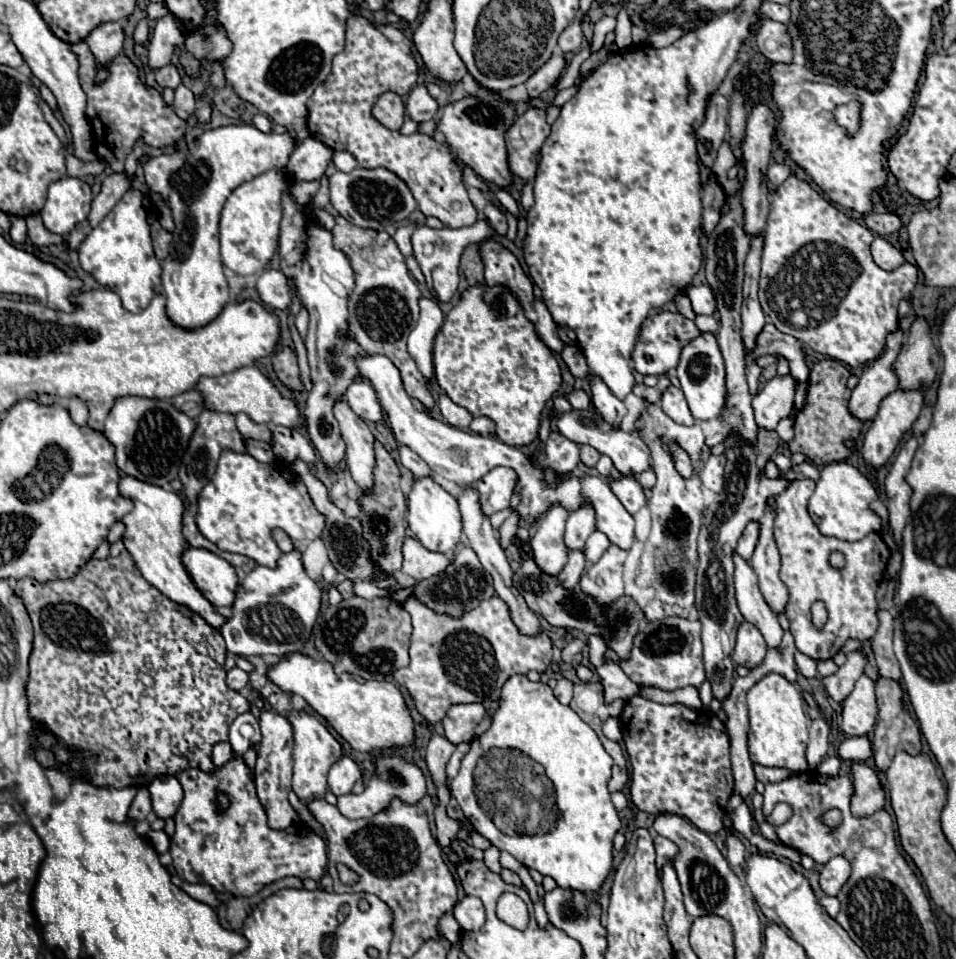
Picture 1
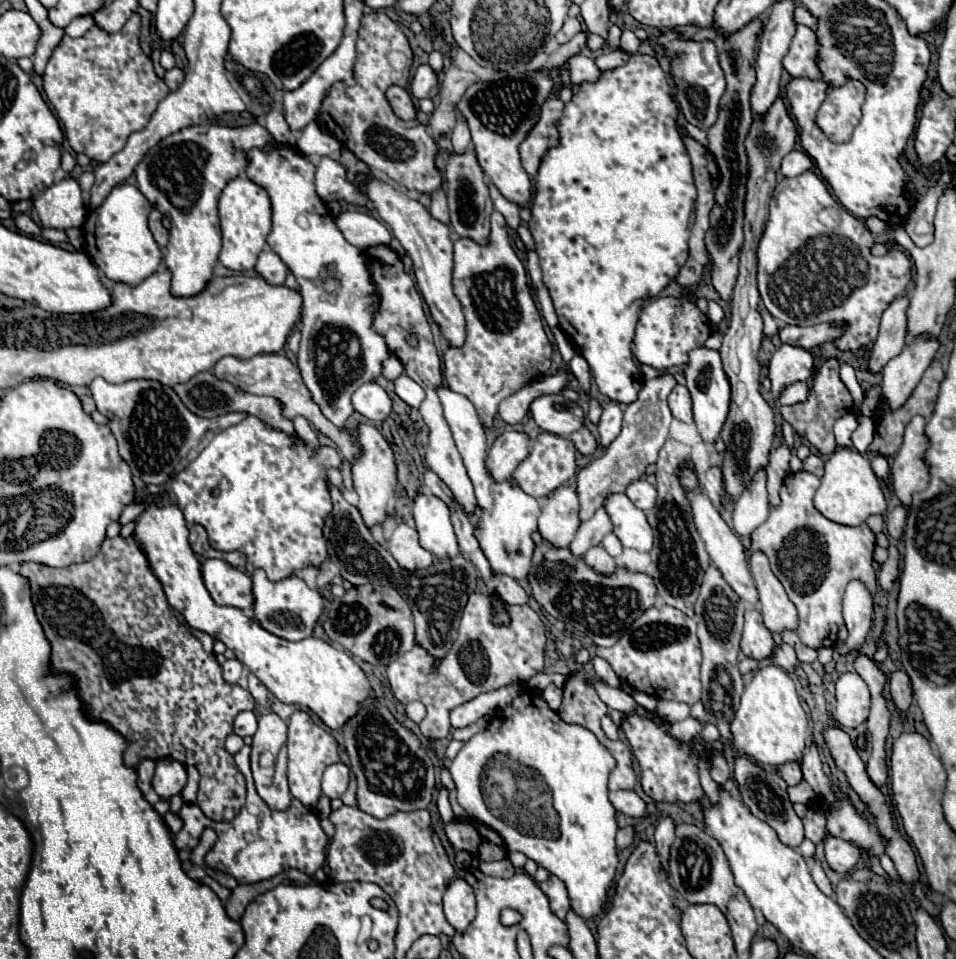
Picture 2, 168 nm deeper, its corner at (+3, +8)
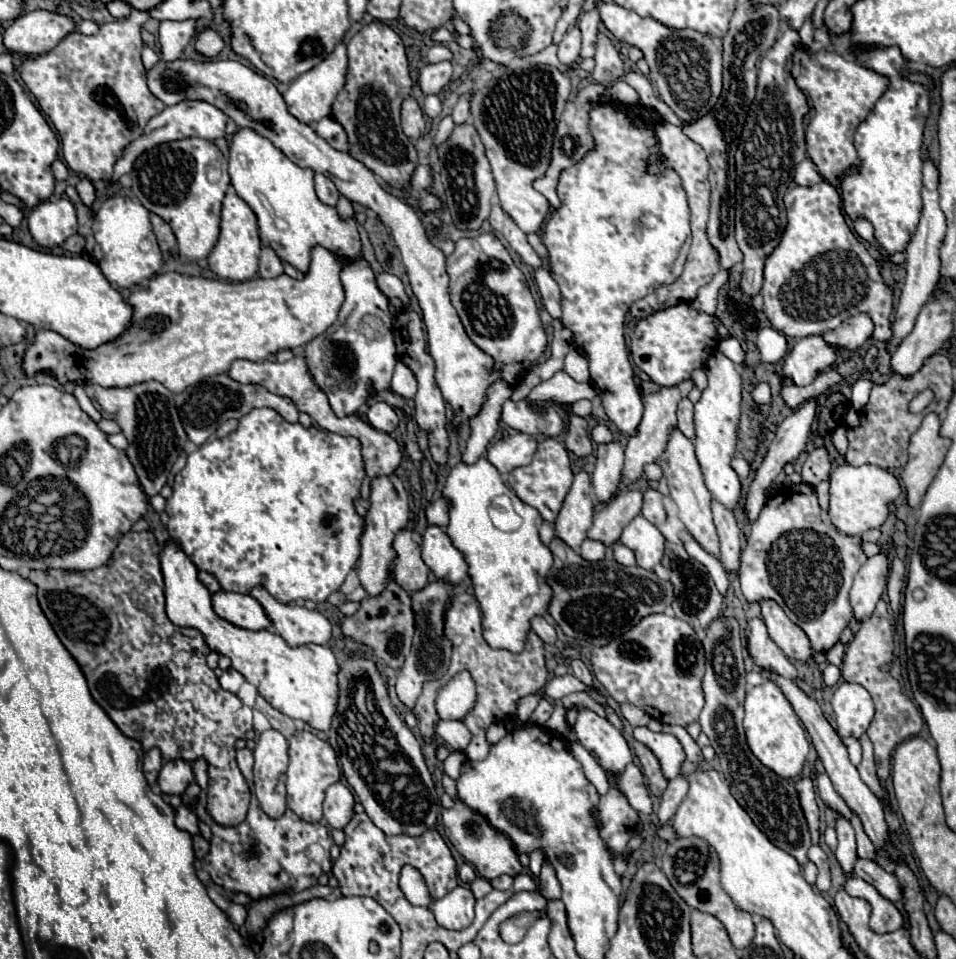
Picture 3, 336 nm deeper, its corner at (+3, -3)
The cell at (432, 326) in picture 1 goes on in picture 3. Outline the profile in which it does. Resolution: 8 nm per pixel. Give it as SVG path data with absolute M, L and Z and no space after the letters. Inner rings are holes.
M459 462L447 476L443 498L449 500L449 524L445 532L469 564L475 598L481 606L483 638L491 648L503 648L517 654L525 648L531 618L545 616L549 600L553 598L553 590L547 582L553 554L539 538L543 518L535 508L521 502L509 486L505 486L501 474L491 462L477 462L473 466ZM491 504L501 506L502 510L494 507L489 510Z

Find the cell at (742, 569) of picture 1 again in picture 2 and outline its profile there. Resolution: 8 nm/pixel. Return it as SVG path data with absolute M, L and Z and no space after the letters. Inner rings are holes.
M683 467L679 471L681 475L681 483L687 487L687 495L689 495L689 501L691 501L691 507L693 507L693 515L695 515L695 525L697 525L697 531L701 535L701 539L705 541L705 547L707 547L707 553L711 557L711 561L719 567L719 571L723 573L725 581L731 585L731 589L739 595L739 599L747 605L747 607L757 607L759 605L759 597L757 597L757 585L753 581L753 575L749 571L749 565L747 565L747 551L745 551L745 545L743 541L731 531L731 527L721 519L719 511L713 507L713 503L709 501L707 495L703 495L701 491L701 485L699 485L699 479L697 475L689 469L689 467Z

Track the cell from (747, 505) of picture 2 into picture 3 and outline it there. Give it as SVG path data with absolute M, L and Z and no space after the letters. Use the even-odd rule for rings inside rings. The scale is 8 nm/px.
M809 398L809 400L803 402L791 416L787 416L787 418L779 424L777 434L775 434L775 440L771 442L769 452L767 452L767 456L765 456L761 468L757 470L757 474L755 474L753 482L751 482L751 490L749 490L749 494L747 494L745 510L747 510L747 516L749 516L751 522L759 516L761 508L763 508L765 502L767 502L769 484L777 478L777 474L783 470L783 466L785 466L789 460L795 460L795 458L805 450L805 444L807 444L807 440L809 440L809 432L811 432L811 426L813 426L813 422L815 422L815 416L817 416L817 398Z

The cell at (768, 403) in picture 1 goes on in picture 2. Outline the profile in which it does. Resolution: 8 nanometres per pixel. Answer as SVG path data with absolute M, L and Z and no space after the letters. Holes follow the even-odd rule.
M783 343L769 363L769 379L771 379L771 393L769 405L779 403L779 395L797 381L807 381L813 373L813 357L809 351Z

